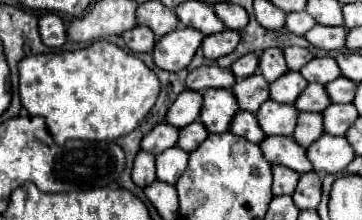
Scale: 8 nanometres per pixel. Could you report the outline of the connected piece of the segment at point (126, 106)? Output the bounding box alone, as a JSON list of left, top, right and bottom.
[19,41,159,145]

